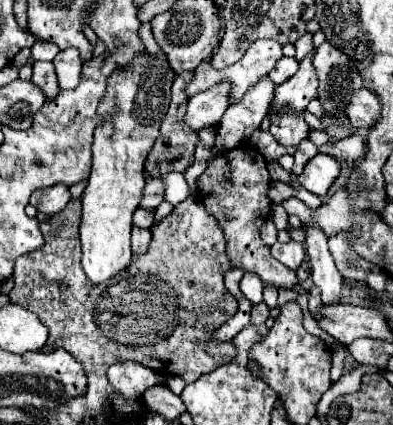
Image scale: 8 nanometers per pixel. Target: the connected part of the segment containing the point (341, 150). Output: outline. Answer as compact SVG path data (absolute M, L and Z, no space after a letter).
M351 135L347 139L341 139L335 145L329 145L329 147L321 145L319 151L321 153L329 153L329 155L333 155L337 159L343 159L343 161L347 161L347 159L361 161L365 157L367 149L365 149L365 141L361 139L361 135Z

